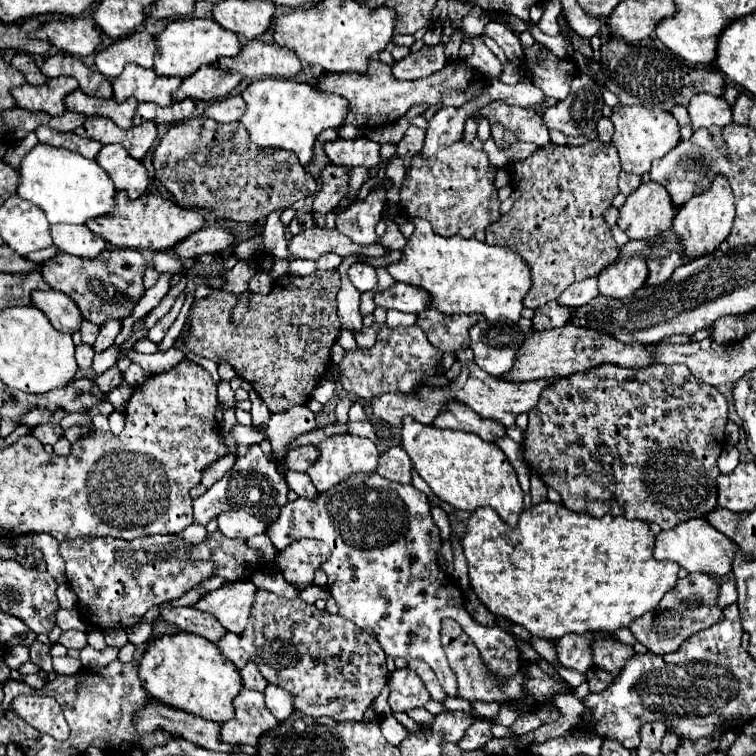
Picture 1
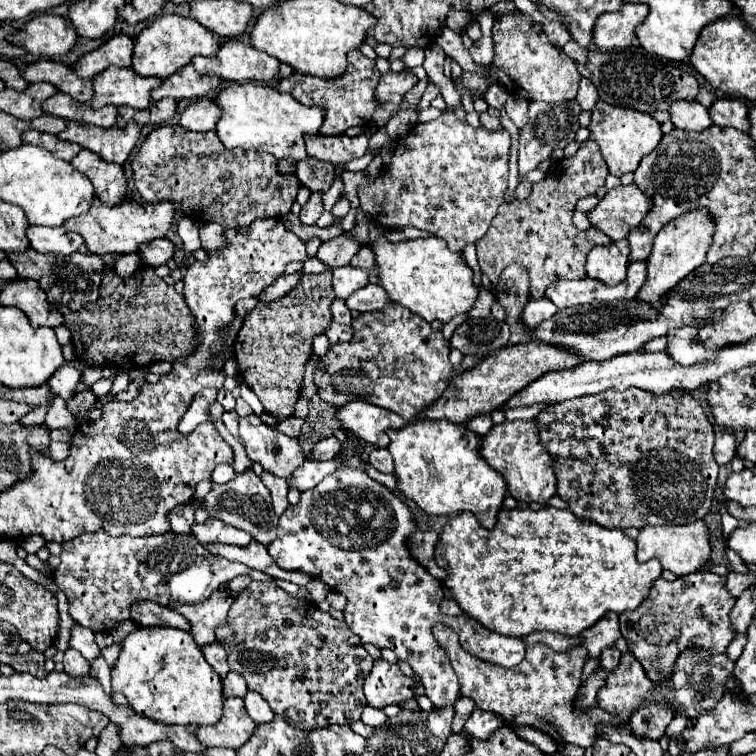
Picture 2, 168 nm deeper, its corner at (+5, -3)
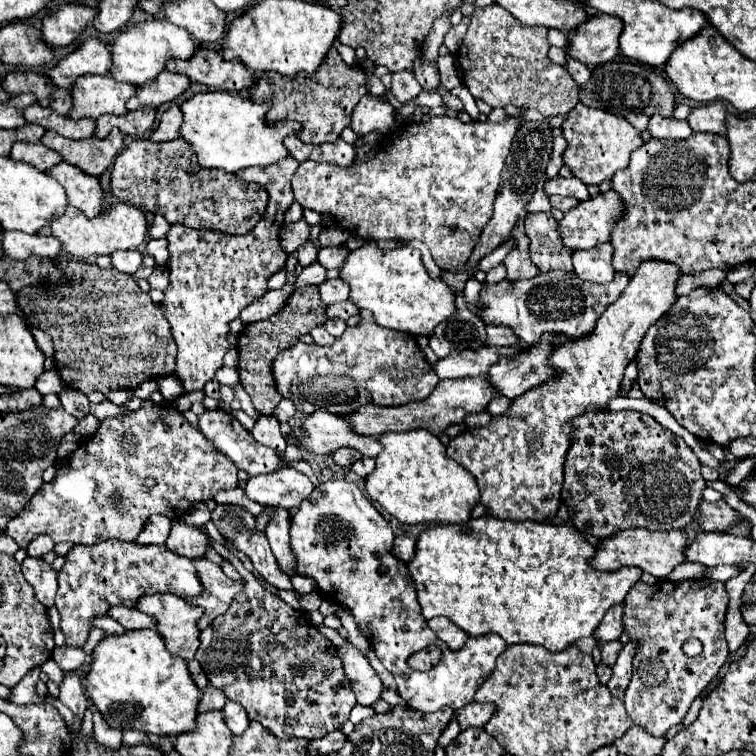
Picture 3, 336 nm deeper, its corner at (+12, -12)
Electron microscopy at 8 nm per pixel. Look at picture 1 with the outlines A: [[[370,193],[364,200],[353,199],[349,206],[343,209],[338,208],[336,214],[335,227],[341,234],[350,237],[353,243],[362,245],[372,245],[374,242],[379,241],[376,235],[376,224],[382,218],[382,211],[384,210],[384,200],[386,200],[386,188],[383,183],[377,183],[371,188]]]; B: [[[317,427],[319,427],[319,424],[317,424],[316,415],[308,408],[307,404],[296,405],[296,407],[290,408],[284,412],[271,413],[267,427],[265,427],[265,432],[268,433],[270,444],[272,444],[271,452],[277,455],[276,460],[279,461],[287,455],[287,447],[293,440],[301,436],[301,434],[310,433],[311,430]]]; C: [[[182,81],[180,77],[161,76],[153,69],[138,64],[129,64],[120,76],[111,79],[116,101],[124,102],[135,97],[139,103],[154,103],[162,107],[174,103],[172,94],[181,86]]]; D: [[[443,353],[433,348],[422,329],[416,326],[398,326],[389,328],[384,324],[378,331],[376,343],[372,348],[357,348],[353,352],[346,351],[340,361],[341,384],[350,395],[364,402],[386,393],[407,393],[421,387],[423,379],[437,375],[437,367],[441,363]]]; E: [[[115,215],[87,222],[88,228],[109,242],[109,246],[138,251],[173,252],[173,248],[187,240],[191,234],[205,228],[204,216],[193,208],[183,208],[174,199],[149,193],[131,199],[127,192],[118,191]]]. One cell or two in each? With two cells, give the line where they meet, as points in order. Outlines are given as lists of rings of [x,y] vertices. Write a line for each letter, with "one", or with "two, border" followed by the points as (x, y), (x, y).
A: one
B: one
C: one
D: one
E: one

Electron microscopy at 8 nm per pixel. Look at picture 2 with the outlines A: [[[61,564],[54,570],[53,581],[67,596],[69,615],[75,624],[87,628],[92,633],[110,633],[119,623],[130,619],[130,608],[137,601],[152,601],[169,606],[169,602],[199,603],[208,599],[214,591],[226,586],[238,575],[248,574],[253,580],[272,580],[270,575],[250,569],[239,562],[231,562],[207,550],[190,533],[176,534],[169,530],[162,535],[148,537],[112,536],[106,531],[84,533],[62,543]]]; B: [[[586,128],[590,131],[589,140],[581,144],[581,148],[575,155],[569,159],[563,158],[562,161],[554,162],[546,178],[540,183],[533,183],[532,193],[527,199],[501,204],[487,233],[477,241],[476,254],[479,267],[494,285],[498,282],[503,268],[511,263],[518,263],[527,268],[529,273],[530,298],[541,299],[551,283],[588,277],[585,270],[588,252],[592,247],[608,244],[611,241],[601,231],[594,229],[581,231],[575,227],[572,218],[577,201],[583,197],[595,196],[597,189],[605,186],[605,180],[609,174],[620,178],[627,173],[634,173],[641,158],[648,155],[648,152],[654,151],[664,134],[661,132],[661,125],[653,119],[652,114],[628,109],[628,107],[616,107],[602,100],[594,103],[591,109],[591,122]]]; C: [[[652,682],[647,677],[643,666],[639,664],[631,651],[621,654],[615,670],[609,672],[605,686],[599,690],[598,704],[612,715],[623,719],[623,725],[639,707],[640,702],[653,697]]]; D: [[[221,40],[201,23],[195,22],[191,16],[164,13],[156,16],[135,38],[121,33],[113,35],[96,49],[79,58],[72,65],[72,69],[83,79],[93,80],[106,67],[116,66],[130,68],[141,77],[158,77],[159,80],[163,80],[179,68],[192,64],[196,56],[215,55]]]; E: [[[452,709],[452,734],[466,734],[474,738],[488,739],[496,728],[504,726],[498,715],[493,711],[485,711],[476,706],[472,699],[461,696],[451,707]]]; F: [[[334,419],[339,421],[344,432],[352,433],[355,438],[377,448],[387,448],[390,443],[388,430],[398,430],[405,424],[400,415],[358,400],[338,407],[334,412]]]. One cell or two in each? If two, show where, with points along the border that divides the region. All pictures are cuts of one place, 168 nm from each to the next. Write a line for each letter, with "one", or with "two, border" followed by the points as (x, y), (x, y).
A: one
B: two, border (589, 140), (598, 147), (599, 153), (610, 173)
C: one
D: two, border (133, 38), (131, 53), (130, 67)
E: two, border (475, 705), (464, 722), (462, 732)
F: one

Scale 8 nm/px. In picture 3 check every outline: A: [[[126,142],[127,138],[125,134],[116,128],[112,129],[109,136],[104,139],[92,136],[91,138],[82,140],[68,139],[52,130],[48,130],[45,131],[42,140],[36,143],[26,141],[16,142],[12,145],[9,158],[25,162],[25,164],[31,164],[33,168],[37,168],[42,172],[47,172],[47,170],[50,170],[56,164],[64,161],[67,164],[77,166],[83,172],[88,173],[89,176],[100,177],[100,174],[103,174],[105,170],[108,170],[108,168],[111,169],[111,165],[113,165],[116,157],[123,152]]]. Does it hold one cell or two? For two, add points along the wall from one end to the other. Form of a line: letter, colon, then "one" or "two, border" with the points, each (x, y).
A: two, border (40, 141), (52, 150), (55, 150), (63, 160)

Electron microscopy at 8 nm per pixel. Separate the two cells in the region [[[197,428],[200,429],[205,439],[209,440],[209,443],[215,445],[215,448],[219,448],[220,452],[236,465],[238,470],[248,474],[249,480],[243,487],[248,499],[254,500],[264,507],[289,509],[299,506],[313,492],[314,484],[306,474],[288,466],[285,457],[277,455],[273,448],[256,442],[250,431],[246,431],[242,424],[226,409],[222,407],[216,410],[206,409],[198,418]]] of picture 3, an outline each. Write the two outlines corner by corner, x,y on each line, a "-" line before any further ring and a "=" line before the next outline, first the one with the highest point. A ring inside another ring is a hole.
222,407
216,410
206,409
198,418
197,428
200,429
205,439
209,440
209,443
219,448
220,452
226,455
238,470
246,472
249,478
277,472
288,466
283,455
277,455
273,448
256,442
250,431
246,431
242,424
=
290,466
249,478
245,484
243,490
248,499
272,508
297,507
314,490
312,480

